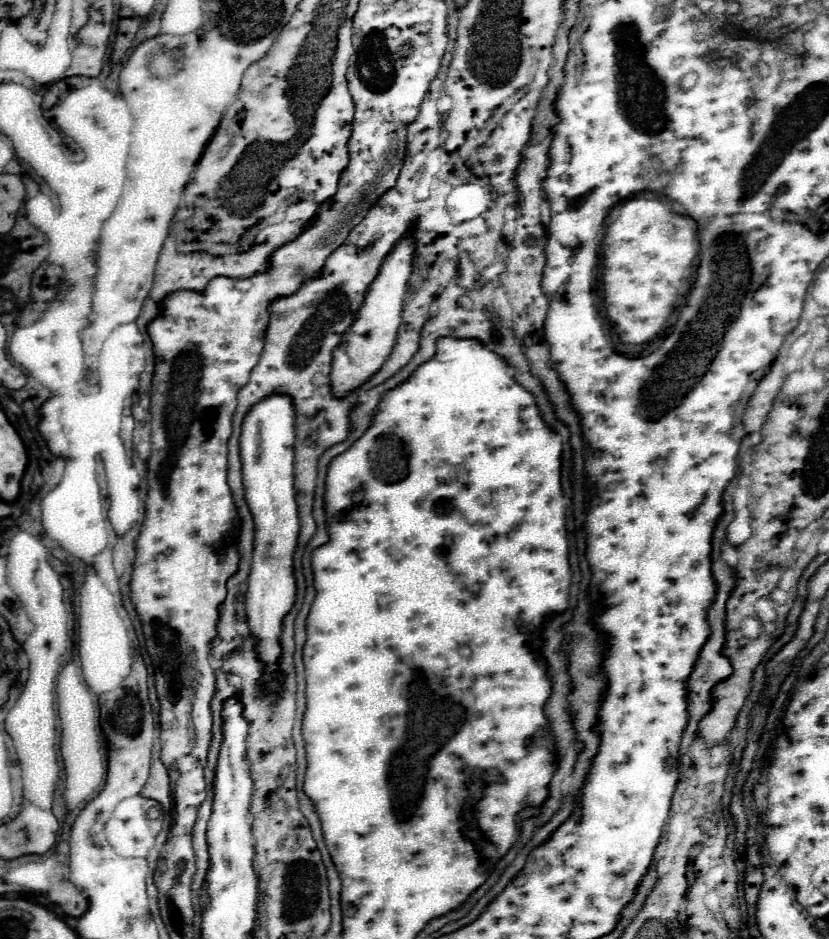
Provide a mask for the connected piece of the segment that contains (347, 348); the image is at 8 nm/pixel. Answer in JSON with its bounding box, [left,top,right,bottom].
[330,236,416,396]

